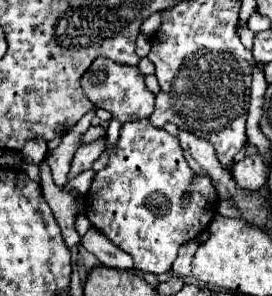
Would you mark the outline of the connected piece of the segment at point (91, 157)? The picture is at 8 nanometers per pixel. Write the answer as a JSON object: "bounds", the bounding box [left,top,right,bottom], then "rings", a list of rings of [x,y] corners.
{"bounds":[68,139,104,179],"rings":[[[104,139],[102,141],[96,141],[96,143],[90,143],[90,145],[80,145],[80,149],[76,151],[76,155],[72,159],[68,179],[74,179],[78,173],[90,169],[92,163],[100,157],[102,151],[104,151]]]}

